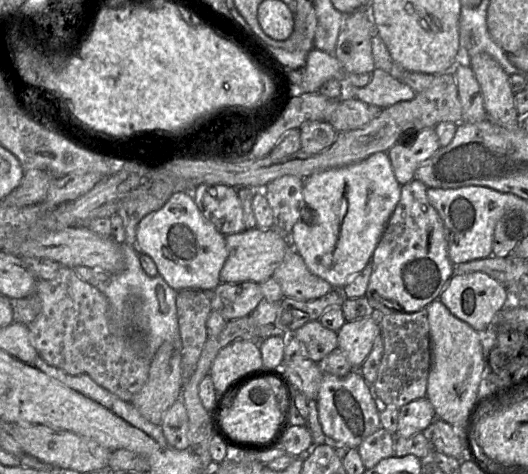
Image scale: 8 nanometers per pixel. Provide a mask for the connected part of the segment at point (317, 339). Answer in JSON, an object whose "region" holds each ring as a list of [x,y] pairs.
{"region":[[[319,320],[309,321],[289,337],[295,337],[303,342],[308,350],[308,358],[316,363],[322,360],[338,347],[338,333],[327,329]]]}

